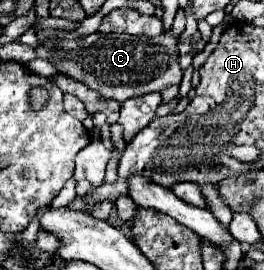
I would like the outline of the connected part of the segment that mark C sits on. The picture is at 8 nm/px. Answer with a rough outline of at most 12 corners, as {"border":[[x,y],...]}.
{"border":[[92,33],[36,49],[124,103],[180,85],[178,39]]}

